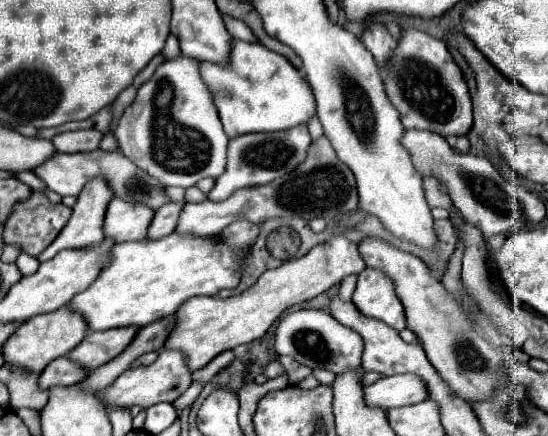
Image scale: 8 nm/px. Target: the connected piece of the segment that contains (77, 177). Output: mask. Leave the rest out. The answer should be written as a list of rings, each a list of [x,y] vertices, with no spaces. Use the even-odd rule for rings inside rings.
[[[96,150],[96,152],[84,152],[84,154],[56,154],[54,160],[48,160],[40,168],[36,168],[36,176],[40,176],[46,182],[46,186],[50,190],[58,192],[60,196],[78,196],[90,180],[102,178],[108,184],[108,188],[112,190],[114,198],[120,198],[124,202],[144,204],[152,210],[158,210],[170,202],[170,198],[166,194],[166,186],[160,180],[148,176],[148,172],[144,172],[136,164],[132,164],[120,150],[116,150],[116,152]]]

